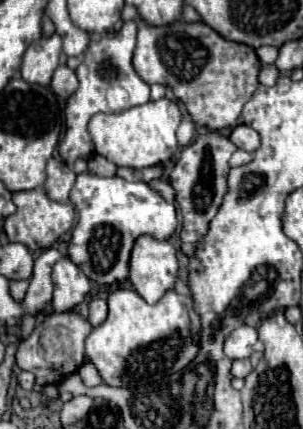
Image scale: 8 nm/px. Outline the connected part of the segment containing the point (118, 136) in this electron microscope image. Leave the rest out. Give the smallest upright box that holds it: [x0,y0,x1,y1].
[88,97,184,169]

